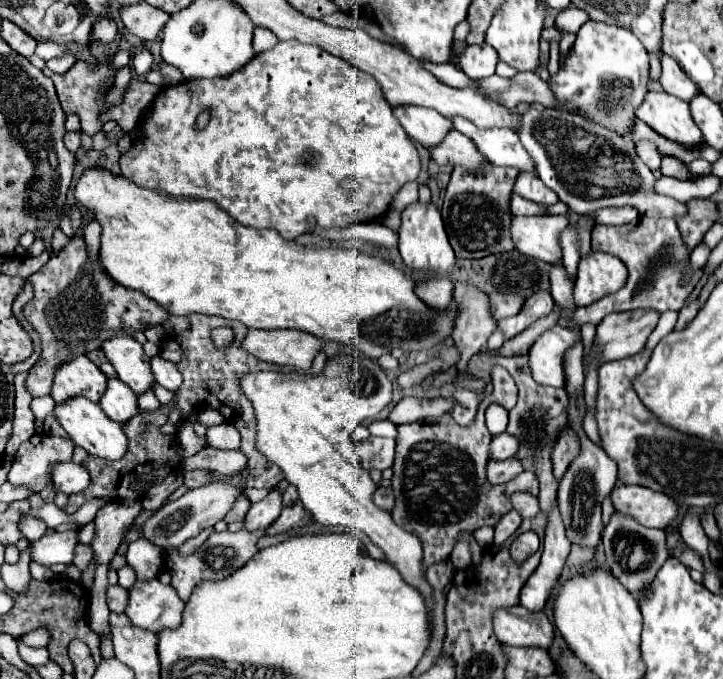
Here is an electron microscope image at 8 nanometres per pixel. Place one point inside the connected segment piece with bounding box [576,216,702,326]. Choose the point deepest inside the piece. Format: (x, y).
(650, 247)

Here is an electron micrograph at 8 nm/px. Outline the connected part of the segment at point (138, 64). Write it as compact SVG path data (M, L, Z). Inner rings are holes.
M140 50L134 54L132 58L132 68L136 70L138 76L144 76L146 72L150 72L154 66L154 60L152 60L152 54L148 50Z

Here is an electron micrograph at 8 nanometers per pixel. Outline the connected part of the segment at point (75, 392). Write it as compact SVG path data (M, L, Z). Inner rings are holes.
M78 356L68 364L62 364L54 376L52 398L56 404L64 404L72 396L84 396L92 402L100 402L108 378L86 356Z

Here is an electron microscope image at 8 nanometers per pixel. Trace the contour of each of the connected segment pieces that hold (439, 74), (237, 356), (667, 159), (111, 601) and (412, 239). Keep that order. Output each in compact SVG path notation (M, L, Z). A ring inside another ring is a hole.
M422 62L424 68L428 68L428 72L432 72L440 82L448 84L448 86L454 86L454 88L474 88L478 92L482 92L472 78L468 78L454 62L444 62L444 64L428 64L428 62Z
M190 314L190 330L170 338L162 346L162 358L170 358L176 362L178 368L182 368L184 382L178 390L178 408L182 410L184 416L198 412L198 408L214 408L224 414L226 420L230 420L242 434L242 452L248 456L248 466L246 466L246 486L256 486L256 488L274 488L280 480L284 480L284 474L276 464L272 464L258 448L256 448L256 416L252 412L252 402L244 396L240 390L240 378L246 376L248 372L262 372L262 370L272 370L272 372L282 372L282 366L270 366L252 354L248 354L240 340L244 340L244 334L248 332L246 326L234 320L226 320L220 316L204 316L204 314ZM216 326L230 326L236 332L236 344L232 344L226 350L216 350L212 340L210 340L210 330Z
M662 156L660 170L662 170L662 174L672 176L672 178L680 178L680 180L688 180L692 176L688 166L682 160L676 160L674 156Z
M108 586L108 608L110 612L122 614L128 606L128 592L120 586Z
M434 202L408 204L402 210L402 222L400 222L400 228L396 234L398 234L398 250L400 250L404 264L408 268L416 268L416 270L424 272L424 278L418 284L416 294L430 308L446 310L454 298L454 284L450 278L450 272L454 268L454 252L448 242L448 234L444 230L444 222L442 222L442 216L440 216L436 204Z

